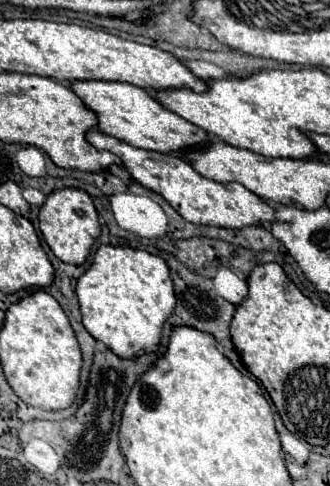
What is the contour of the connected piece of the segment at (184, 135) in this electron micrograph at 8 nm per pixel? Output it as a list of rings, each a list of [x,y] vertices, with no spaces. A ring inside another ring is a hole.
[[[71,81],[69,89],[83,101],[87,109],[97,115],[99,131],[121,139],[133,147],[171,153],[181,149],[199,149],[209,143],[207,133],[201,127],[193,127],[193,123],[165,111],[155,99],[149,99],[149,93],[141,87],[129,83],[115,83],[115,81]]]

